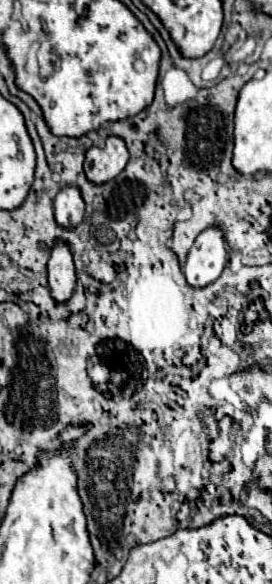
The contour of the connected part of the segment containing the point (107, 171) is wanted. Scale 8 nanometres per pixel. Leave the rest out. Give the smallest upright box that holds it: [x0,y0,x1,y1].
[85,136,129,184]

